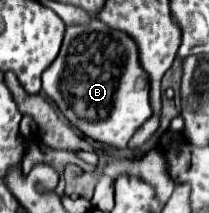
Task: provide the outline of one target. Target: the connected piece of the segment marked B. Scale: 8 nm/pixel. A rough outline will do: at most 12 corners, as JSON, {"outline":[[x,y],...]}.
{"outline":[[67,26],[43,92],[87,138],[125,148],[151,116],[135,42]]}

